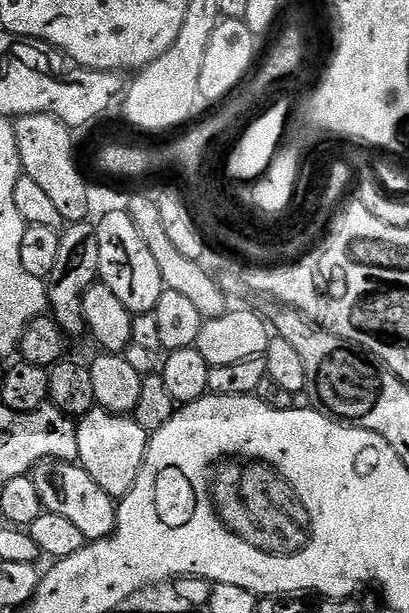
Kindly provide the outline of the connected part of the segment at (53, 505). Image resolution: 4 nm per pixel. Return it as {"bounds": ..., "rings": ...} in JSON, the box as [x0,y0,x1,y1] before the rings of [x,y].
{"bounds":[32,459,118,541],"rings":[[[49,459],[34,468],[32,478],[45,510],[60,513],[60,517],[72,521],[72,525],[80,529],[87,541],[110,538],[118,523],[116,500],[104,493],[104,489],[100,489],[100,485],[96,485],[96,481],[92,481],[92,477],[88,477],[88,473],[77,462],[64,463],[59,459]]]}

